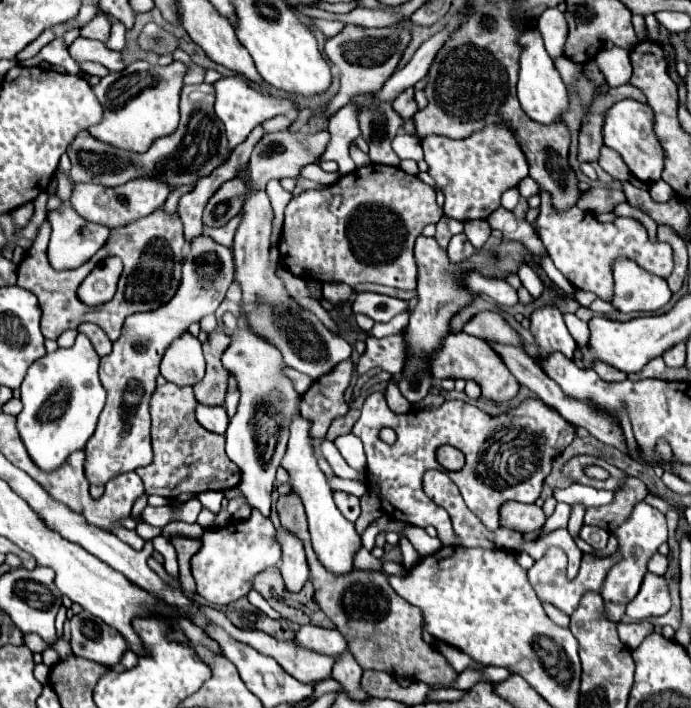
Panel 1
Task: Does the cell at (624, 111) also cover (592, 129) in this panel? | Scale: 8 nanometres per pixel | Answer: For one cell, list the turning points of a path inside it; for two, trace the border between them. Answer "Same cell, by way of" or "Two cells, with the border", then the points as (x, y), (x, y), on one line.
Two cells, with the border (604, 145), (603, 128), (608, 111), (616, 103), (619, 103), (624, 99), (635, 99), (639, 102), (644, 101)

